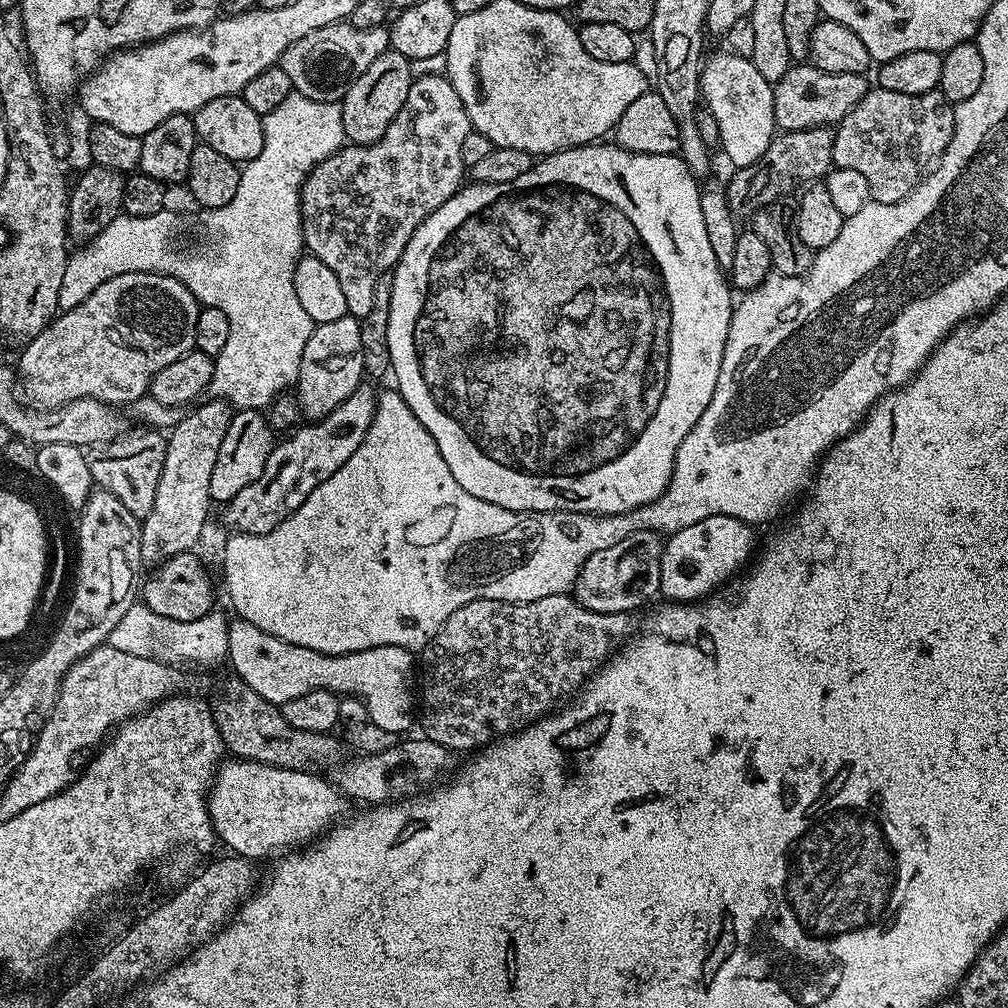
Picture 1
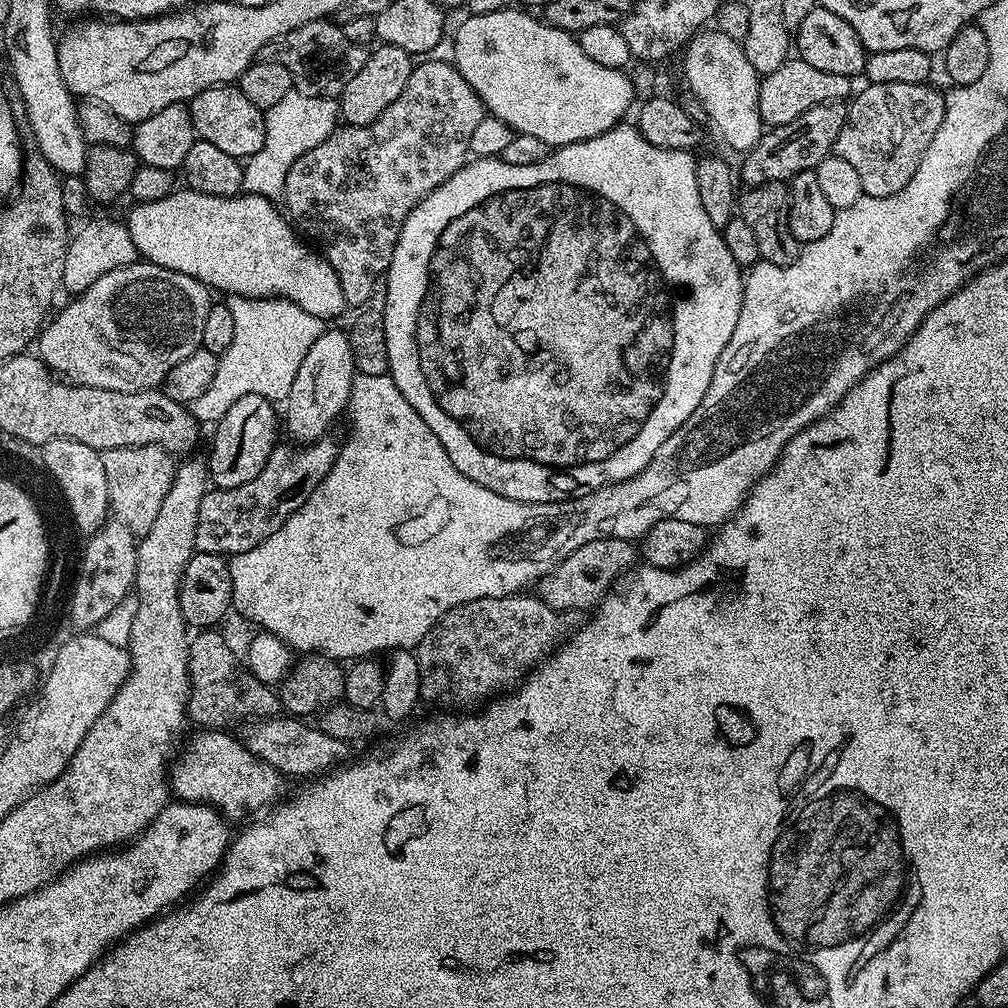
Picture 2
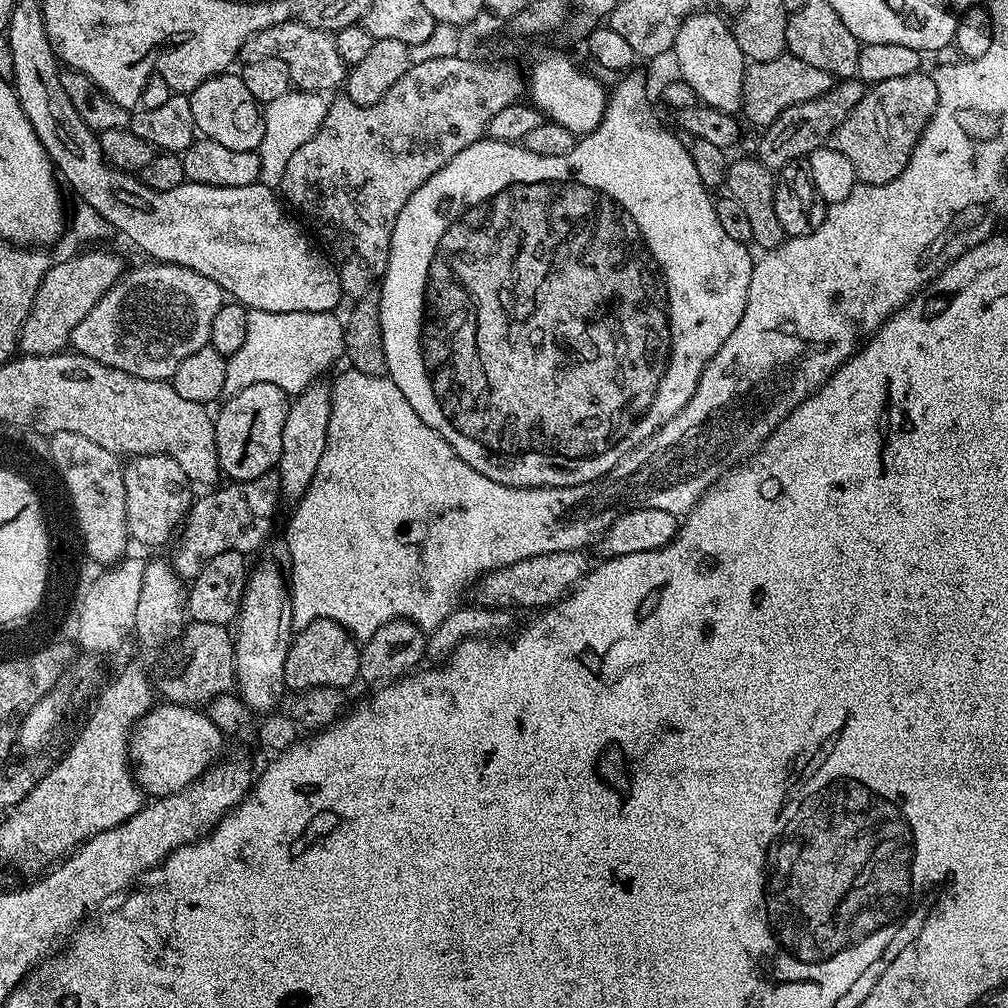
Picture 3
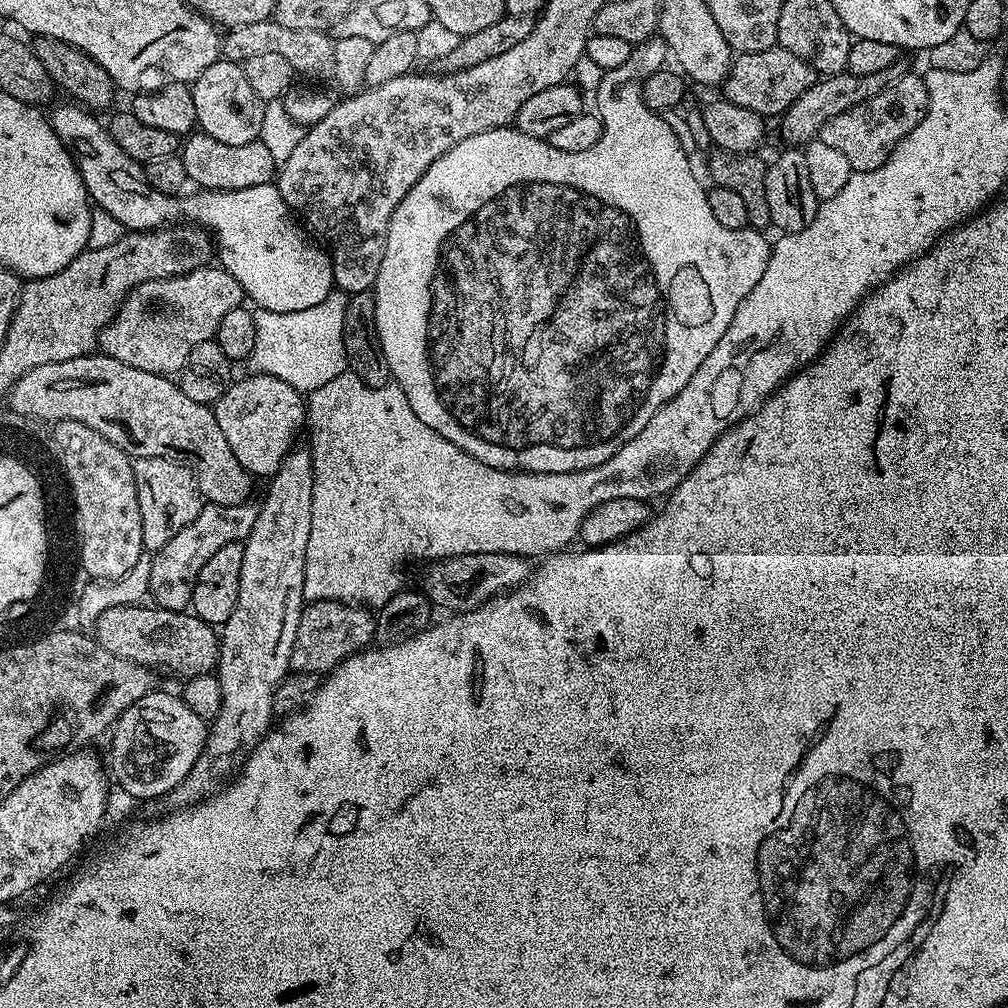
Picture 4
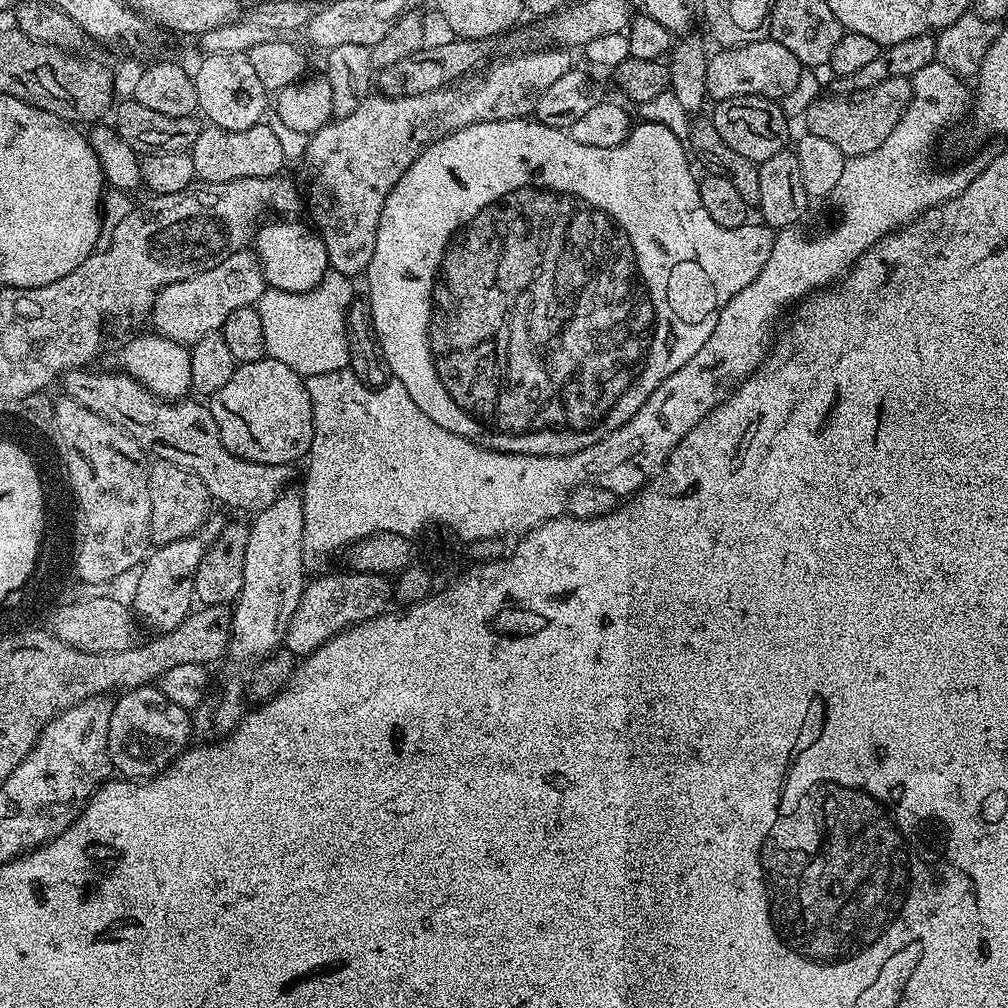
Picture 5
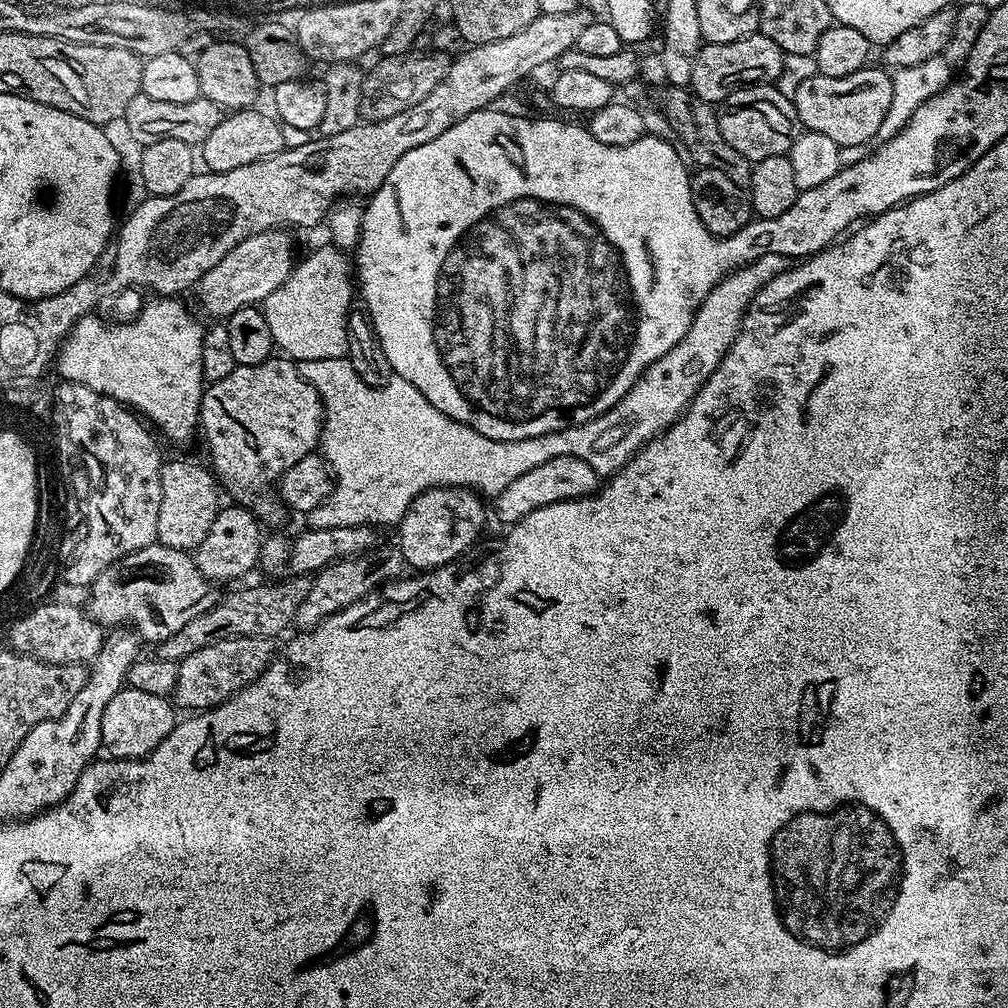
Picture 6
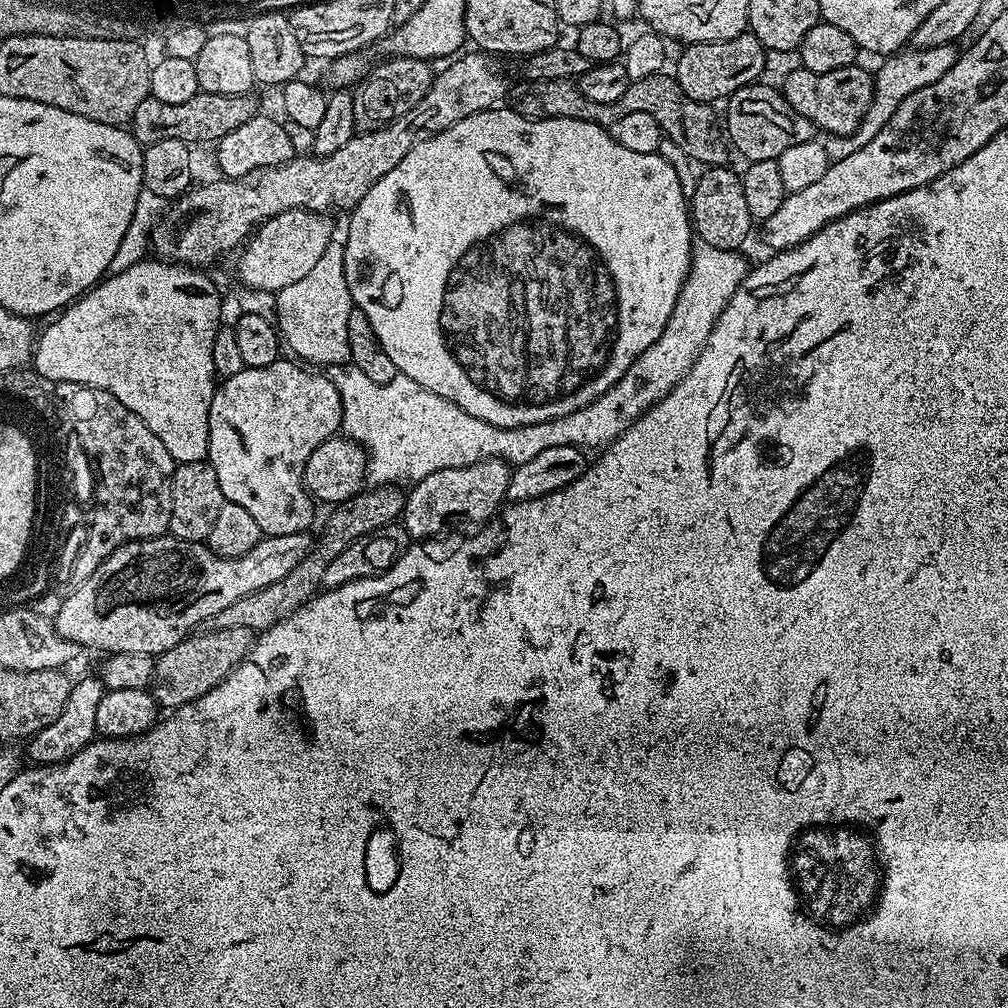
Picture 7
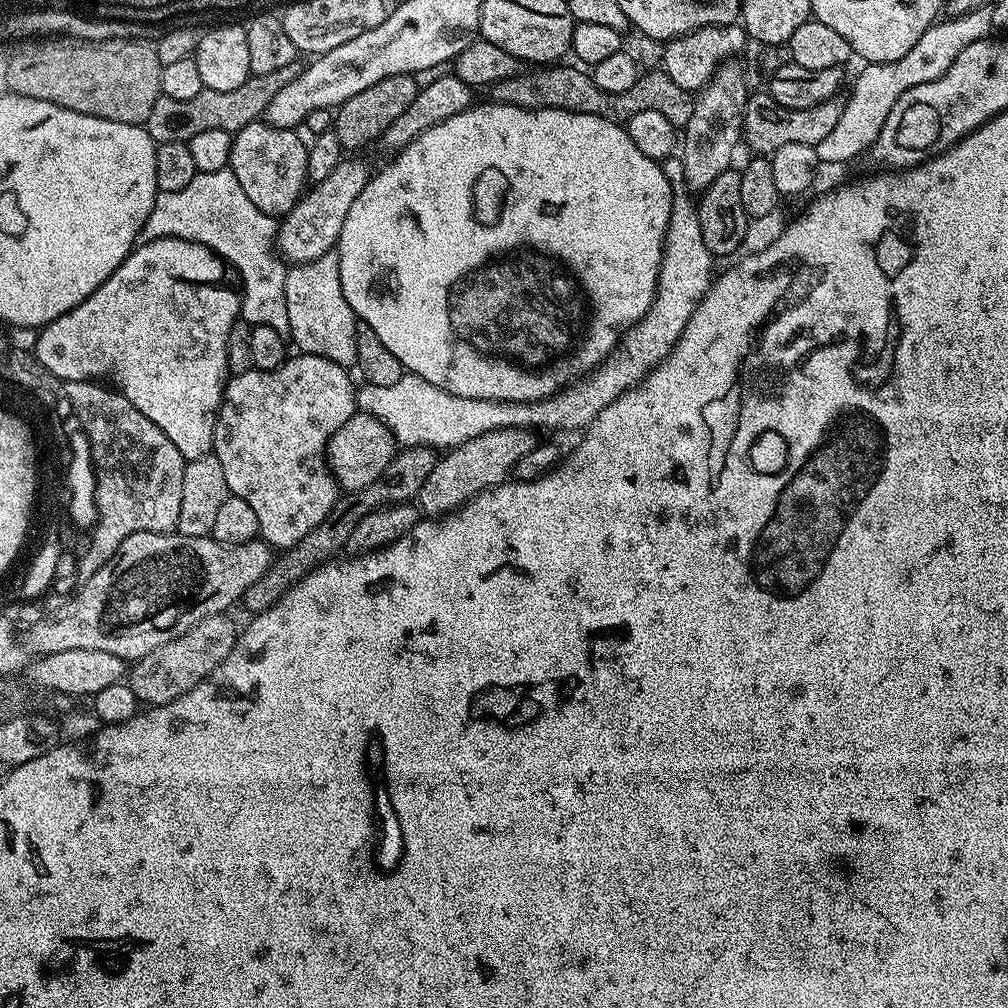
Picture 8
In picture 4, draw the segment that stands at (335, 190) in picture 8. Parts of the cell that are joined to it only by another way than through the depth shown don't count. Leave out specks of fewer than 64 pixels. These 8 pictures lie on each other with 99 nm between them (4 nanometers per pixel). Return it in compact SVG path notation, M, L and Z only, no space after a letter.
M209 266L184 276L151 280L128 293L114 319L100 333L98 344L103 355L118 358L118 362L126 362L126 366L176 374L183 369L194 346L213 339L218 322L244 303L243 286L224 268Z

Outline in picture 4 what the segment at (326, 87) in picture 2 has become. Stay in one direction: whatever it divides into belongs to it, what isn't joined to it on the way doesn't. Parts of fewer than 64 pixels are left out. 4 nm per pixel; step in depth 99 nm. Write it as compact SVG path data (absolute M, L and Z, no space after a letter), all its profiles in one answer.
M273 19L262 22L250 22L250 26L233 28L223 37L222 56L225 60L243 62L258 58L258 54L279 54L290 62L293 73L313 76L320 80L332 76L334 70L334 40L328 32L307 32L306 30L288 30L275 23Z

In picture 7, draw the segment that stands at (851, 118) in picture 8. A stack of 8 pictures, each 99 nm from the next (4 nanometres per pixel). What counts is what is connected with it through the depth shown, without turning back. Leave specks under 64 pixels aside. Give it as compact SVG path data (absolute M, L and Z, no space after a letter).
M946 44L933 48L901 50L891 58L885 59L888 61L880 69L875 69L876 92L872 95L872 101L858 130L854 130L854 134L849 136L829 135L823 141L829 161L846 158L846 154L854 154L854 150L866 146L866 142L870 142L870 138L874 138L874 134L878 134L878 130L882 130L882 126L886 126L886 122L890 122L890 118L896 113L900 103L910 94L914 94L914 90L918 90L922 86L930 86L930 82L938 82L938 78L942 78L942 74L946 74L946 70L950 70L950 66L954 66L957 55L957 49L953 45Z

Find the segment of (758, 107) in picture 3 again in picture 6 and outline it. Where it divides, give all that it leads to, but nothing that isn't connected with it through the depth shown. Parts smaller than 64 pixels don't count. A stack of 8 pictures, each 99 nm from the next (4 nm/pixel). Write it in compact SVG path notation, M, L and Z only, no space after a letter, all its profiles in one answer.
M759 34L738 38L738 42L705 43L694 62L690 88L698 99L716 106L740 88L747 88L749 84L776 82L784 72L784 60L786 61L786 53L778 46L778 42L770 42L770 38Z

